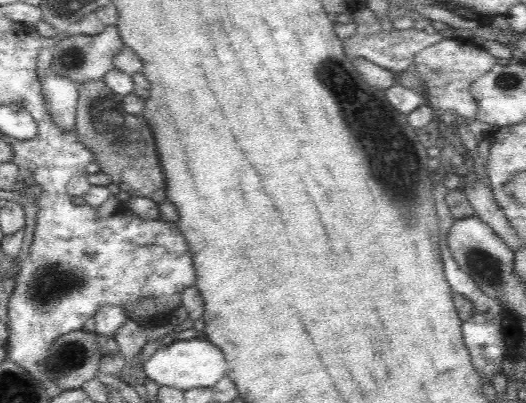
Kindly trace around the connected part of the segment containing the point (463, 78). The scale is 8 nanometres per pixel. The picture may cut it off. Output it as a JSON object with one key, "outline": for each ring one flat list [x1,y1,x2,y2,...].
{"outline":[[464,36,441,39,437,44,418,52,413,63,427,86,425,101,435,110,435,115,456,114,469,122,474,120,474,114,477,112,477,103,470,93,471,83,485,71,493,68,495,59,482,46]]}

